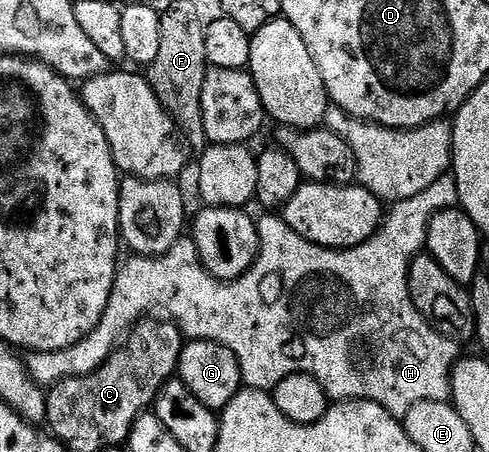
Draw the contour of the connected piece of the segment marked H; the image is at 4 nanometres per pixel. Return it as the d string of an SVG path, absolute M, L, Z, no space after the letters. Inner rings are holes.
M334 107L328 108L325 125L326 128L332 129L349 143L349 147L355 156L358 184L362 185L364 189L367 189L373 195L377 195L379 200L384 203L399 201L392 208L391 206L388 208L388 211L384 214L382 224L379 225L379 228L376 229L368 240L349 249L324 249L323 246L314 245L312 241L307 241L301 235L297 235L297 231L290 229L282 216L275 215L275 217L263 218L260 216L257 221L259 227L259 257L256 259L255 264L252 265L251 270L238 277L235 281L218 281L212 273L208 273L207 268L201 263L195 242L190 239L181 239L171 250L167 253L161 253L157 257L128 256L128 261L126 258L116 272L113 291L109 295L109 303L105 303L105 315L101 315L97 327L93 327L93 331L89 331L89 335L85 335L85 339L81 339L73 347L65 347L61 351L32 352L25 361L27 369L31 372L31 378L41 386L50 387L70 377L80 377L81 375L97 371L105 363L105 359L109 359L111 352L120 344L124 334L134 329L141 319L146 318L150 314L147 313L150 309L167 309L166 316L178 325L184 338L197 341L216 341L217 344L225 346L229 351L233 351L233 355L241 367L244 386L248 389L271 391L274 390L277 383L281 383L281 379L285 379L291 373L309 373L321 382L328 398L338 399L339 401L376 401L378 405L385 407L394 417L400 419L407 416L409 407L413 407L422 401L447 401L451 395L451 371L454 369L456 360L460 356L460 346L452 338L445 337L439 330L434 329L430 321L425 320L417 311L415 301L411 295L410 270L412 262L424 250L427 244L430 219L441 210L452 209L458 206L459 192L457 191L454 174L447 173L447 175L441 176L443 172L448 172L451 169L452 126L446 120L440 119L438 121L431 121L429 124L422 125L416 129L386 129L384 125L372 125L369 121L360 121L358 117L350 117L345 110ZM331 353L367 354L359 361L359 373L355 373L351 377L351 373L347 369L341 370L340 373L335 370L335 361L331 358Z

